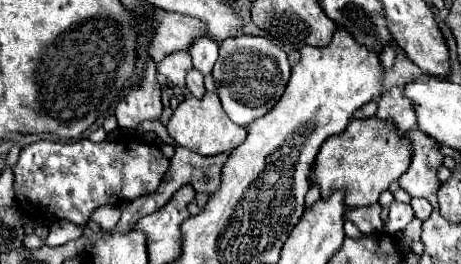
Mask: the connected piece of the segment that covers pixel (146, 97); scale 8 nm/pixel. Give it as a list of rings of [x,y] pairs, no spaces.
[[[150,60],[146,66],[146,76],[138,88],[132,88],[124,100],[116,106],[116,118],[120,128],[136,128],[144,120],[160,120],[160,84],[156,80],[156,64]]]

